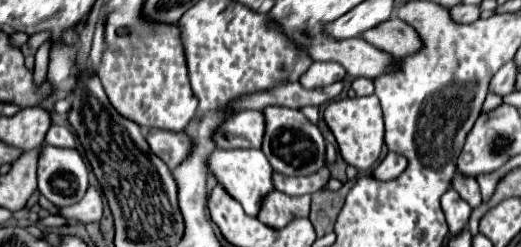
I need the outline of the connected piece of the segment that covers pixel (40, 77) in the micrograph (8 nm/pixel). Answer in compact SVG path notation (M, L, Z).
M44 41L36 51L36 67L34 67L34 81L36 85L42 85L46 79L48 69L48 53L50 53L50 41Z

